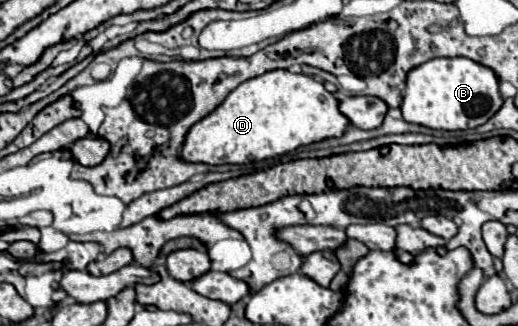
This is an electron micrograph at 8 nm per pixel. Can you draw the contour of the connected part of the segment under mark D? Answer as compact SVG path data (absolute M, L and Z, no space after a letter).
M274 69L264 75L252 77L244 83L240 83L234 91L228 93L228 97L204 119L194 123L190 131L186 133L184 145L180 149L180 157L184 161L192 163L210 163L210 165L222 165L222 163L248 163L248 161L262 161L270 159L288 151L294 151L302 145L310 145L316 141L322 141L326 137L340 137L350 121L342 113L338 113L338 99L334 99L332 93L324 89L322 83L314 81L308 75L294 75L284 69Z

